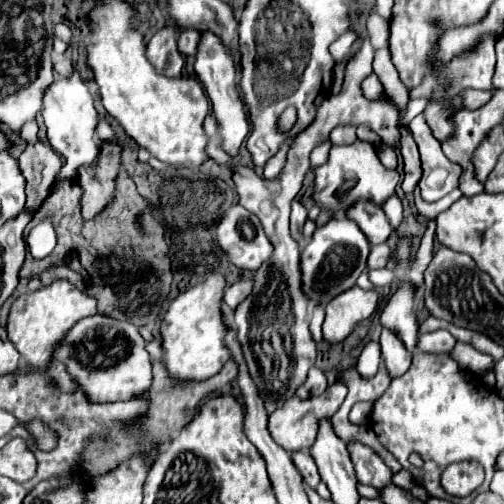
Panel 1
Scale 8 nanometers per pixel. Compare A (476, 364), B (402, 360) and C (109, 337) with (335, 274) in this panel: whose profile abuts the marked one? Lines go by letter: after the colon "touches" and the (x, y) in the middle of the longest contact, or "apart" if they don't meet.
A: apart
B: apart
C: apart

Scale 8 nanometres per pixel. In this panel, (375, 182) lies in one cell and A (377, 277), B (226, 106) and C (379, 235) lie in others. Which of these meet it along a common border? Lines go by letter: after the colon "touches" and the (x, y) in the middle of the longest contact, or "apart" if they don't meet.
A: apart
B: apart
C: touches (362, 200)

